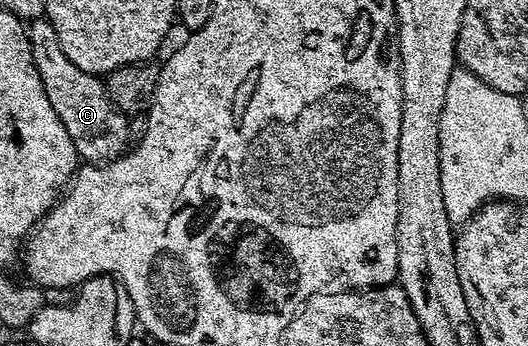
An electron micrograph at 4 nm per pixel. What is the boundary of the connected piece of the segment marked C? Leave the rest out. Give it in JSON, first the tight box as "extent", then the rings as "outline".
{"extent":[26,17,130,164],"outline":[[[47,17],[31,19],[26,29],[34,68],[38,68],[38,76],[42,76],[42,88],[46,88],[54,112],[58,112],[58,120],[62,120],[66,132],[70,132],[77,155],[88,164],[103,164],[120,157],[130,142],[122,125],[126,116],[108,99],[103,81],[97,75],[78,68],[78,64],[73,64],[70,56],[62,52],[62,44],[58,44],[58,36]]]}

